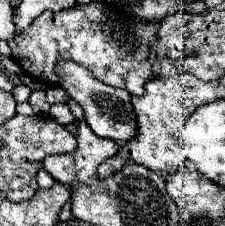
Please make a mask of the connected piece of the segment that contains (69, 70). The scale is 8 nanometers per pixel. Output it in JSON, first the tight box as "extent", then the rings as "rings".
{"extent":[57,61,137,143],"rings":[[[59,61],[57,71],[61,73],[61,87],[69,93],[71,99],[75,99],[83,107],[85,121],[93,129],[95,135],[105,137],[105,139],[113,139],[113,141],[121,141],[121,143],[131,141],[137,135],[137,119],[133,113],[131,95],[127,91],[101,83],[85,67],[81,67],[73,61]]]}

